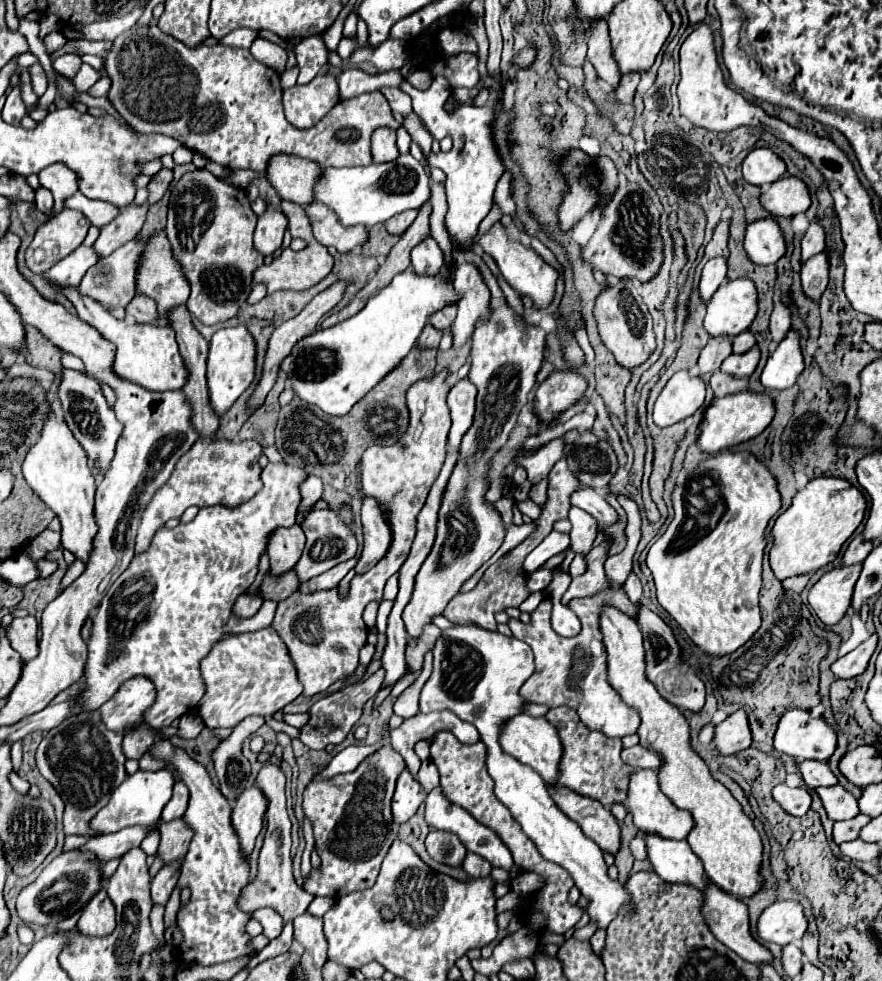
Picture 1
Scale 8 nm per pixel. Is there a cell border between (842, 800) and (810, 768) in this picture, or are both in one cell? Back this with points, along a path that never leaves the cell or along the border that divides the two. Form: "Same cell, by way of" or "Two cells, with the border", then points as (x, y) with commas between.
Two cells, with the border (816, 789), (820, 787), (836, 786), (838, 783)

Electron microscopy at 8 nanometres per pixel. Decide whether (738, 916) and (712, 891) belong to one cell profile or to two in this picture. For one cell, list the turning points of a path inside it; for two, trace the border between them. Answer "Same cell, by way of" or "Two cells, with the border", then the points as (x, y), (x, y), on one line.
Same cell, by way of (729, 901)

